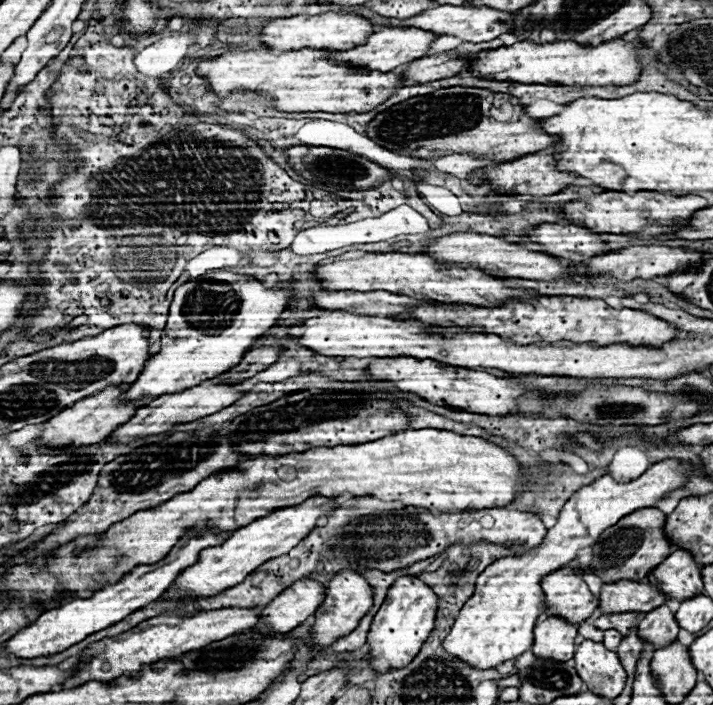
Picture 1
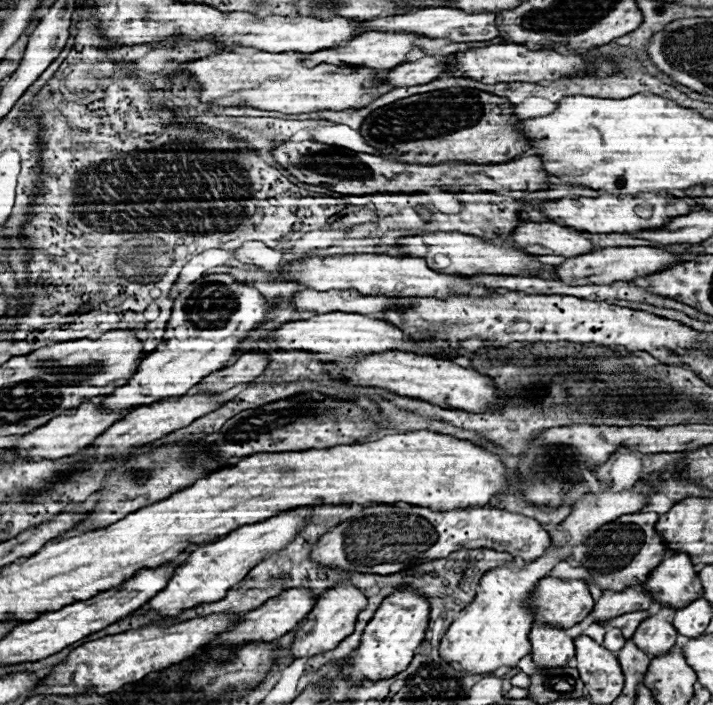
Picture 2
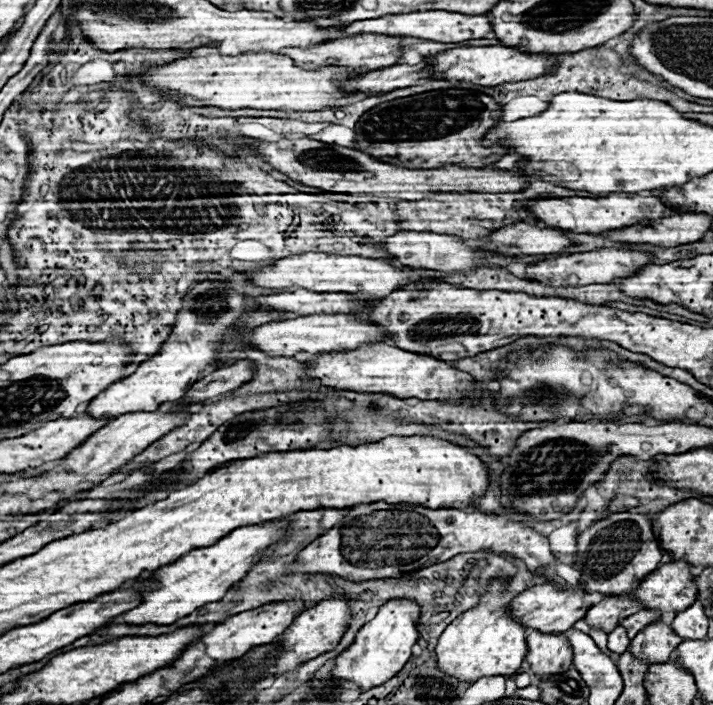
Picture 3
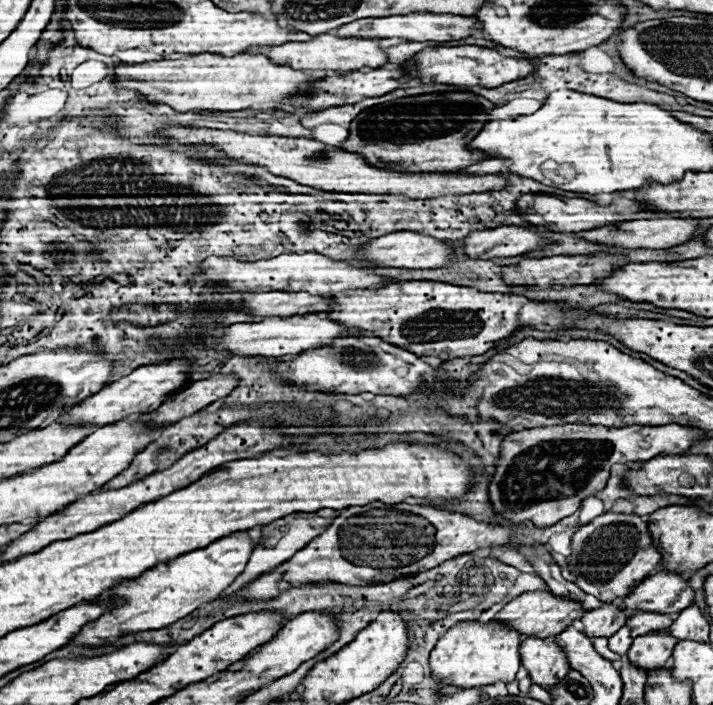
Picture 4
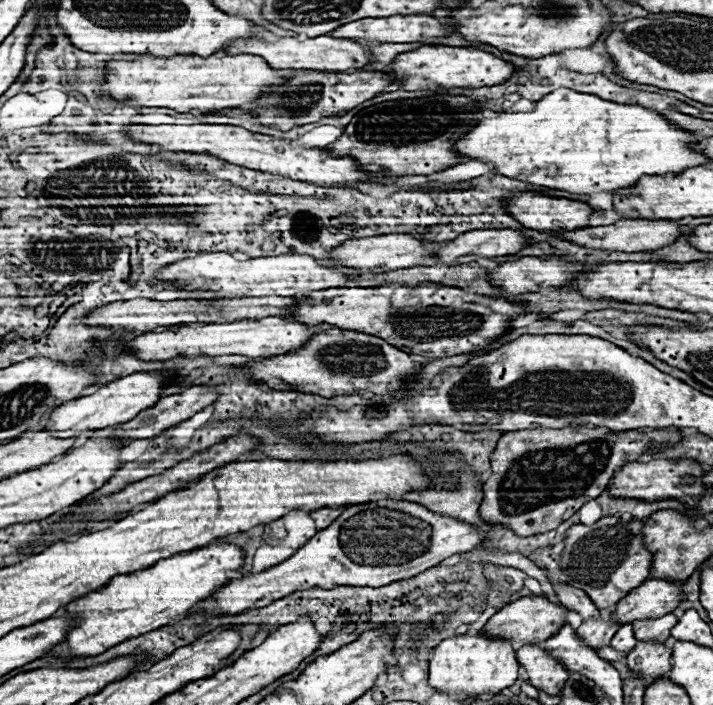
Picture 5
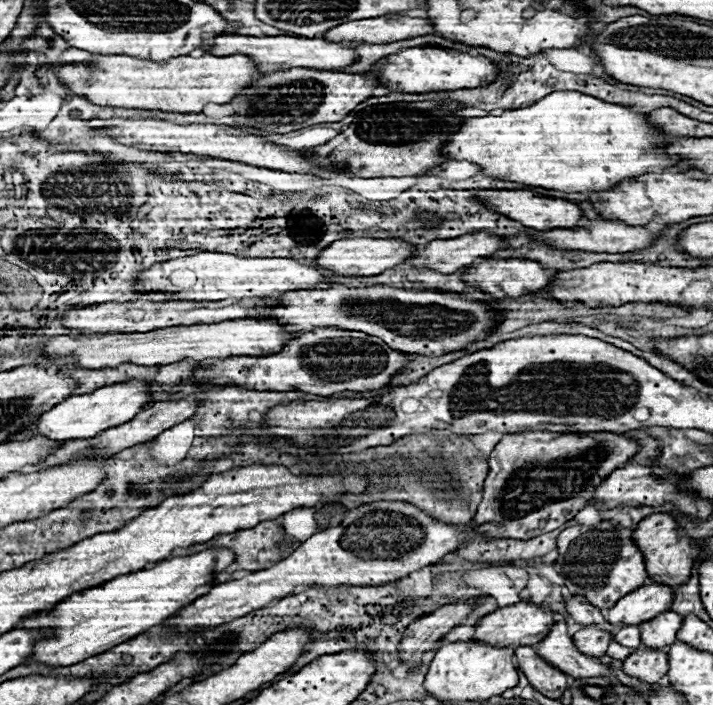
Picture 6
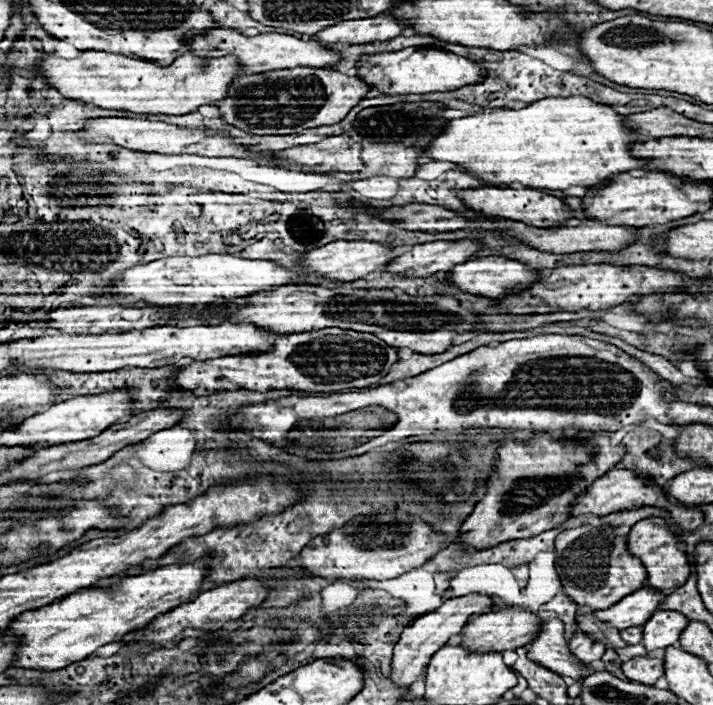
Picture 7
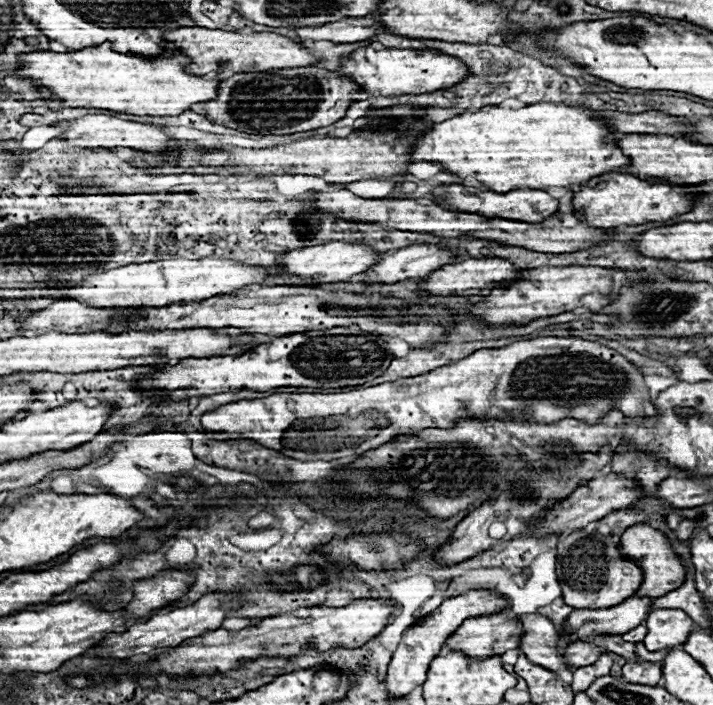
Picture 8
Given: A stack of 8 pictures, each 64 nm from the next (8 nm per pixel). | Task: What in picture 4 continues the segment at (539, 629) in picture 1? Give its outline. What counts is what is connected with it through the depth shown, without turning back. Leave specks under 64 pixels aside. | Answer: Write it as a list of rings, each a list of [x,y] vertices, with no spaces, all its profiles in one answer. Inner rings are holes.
[[[528,636],[522,642],[522,666],[528,670],[534,684],[552,686],[570,672],[564,650],[548,638]]]

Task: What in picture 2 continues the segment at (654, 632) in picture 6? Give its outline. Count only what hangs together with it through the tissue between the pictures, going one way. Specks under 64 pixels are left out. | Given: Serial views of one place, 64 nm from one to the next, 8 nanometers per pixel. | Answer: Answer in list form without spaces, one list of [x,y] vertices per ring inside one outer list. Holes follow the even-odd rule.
[[[640,610],[640,612],[622,614],[622,616],[618,616],[618,618],[612,618],[612,620],[608,620],[608,622],[600,622],[600,624],[606,626],[606,628],[620,628],[622,634],[624,634],[624,638],[632,638],[634,632],[636,632],[636,628],[640,626],[640,622],[646,620],[648,616],[650,616],[648,610]]]

